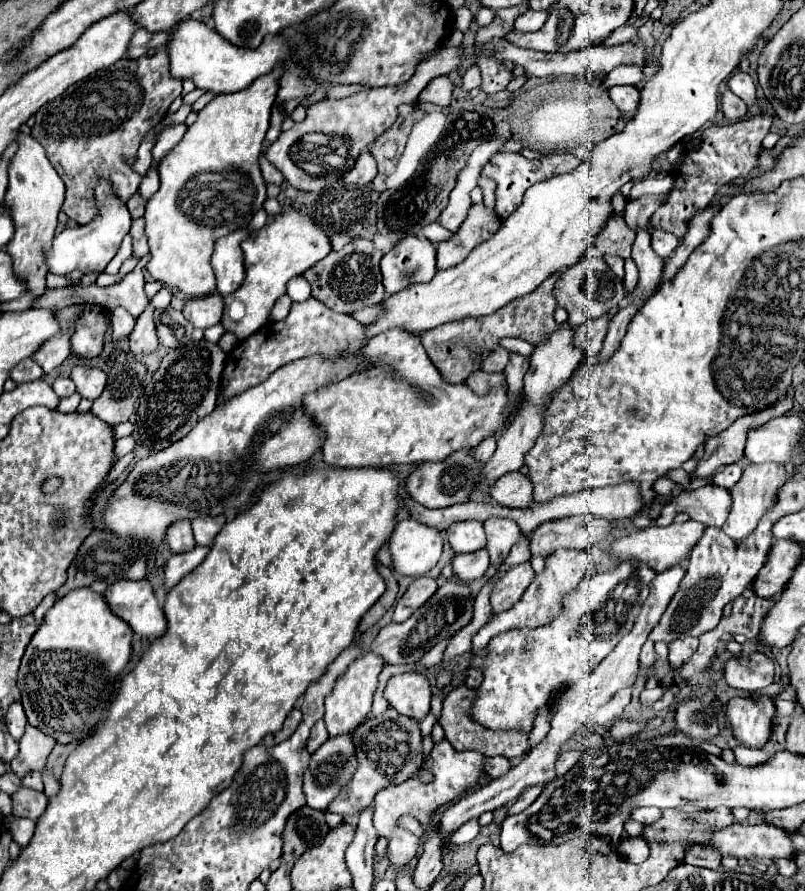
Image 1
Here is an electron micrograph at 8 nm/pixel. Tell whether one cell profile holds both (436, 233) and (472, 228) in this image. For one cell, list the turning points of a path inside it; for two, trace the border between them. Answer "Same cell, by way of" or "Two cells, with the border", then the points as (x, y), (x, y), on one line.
Two cells, with the border (436, 246), (438, 246), (438, 244), (441, 244), (442, 242), (445, 242), (446, 240), (449, 240), (449, 237), (451, 237), (452, 232)

